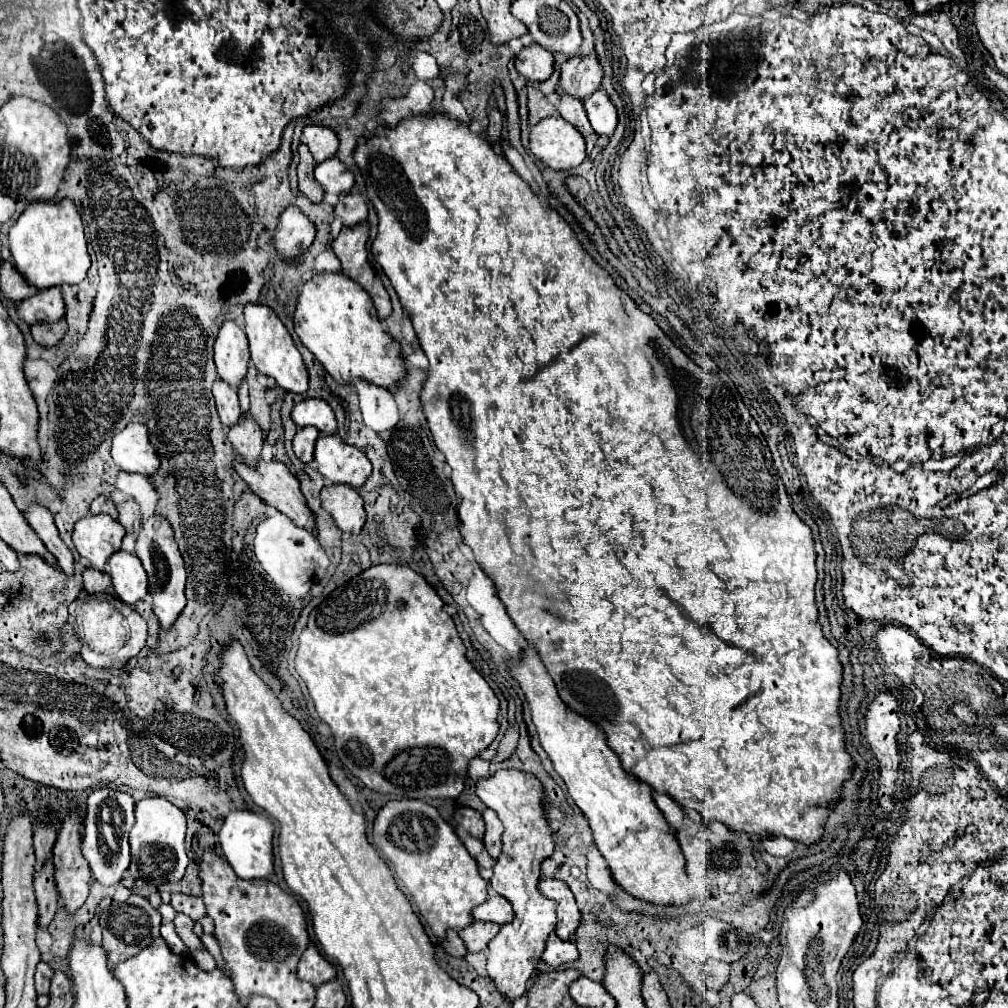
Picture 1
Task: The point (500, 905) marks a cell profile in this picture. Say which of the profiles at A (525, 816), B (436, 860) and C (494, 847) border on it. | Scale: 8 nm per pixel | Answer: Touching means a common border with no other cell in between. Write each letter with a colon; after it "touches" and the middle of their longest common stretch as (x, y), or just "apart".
A: touches (509, 902)
B: touches (477, 905)
C: apart

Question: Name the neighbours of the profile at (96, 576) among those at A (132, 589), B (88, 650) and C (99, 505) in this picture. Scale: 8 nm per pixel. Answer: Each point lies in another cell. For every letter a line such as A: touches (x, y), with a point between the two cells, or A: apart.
A: touches (110, 579)
B: touches (100, 592)
C: apart

